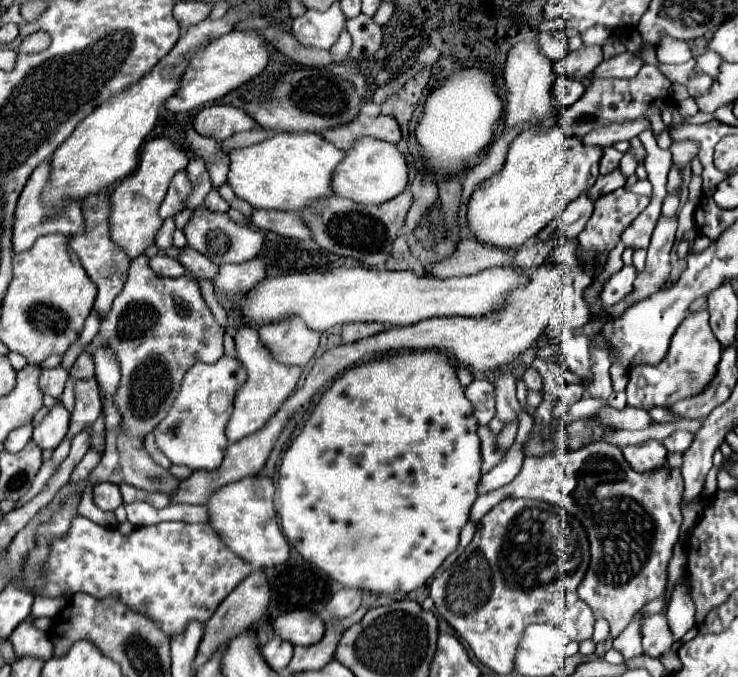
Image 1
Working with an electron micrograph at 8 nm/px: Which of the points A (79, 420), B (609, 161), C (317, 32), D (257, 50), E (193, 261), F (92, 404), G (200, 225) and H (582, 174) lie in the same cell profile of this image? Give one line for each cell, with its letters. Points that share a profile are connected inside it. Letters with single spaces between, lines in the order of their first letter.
A F
B
C
D
E
G
H

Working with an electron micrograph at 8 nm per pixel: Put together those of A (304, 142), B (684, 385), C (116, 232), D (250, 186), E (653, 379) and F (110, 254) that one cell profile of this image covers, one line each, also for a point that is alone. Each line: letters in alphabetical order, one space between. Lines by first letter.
A D
B E
C
F

